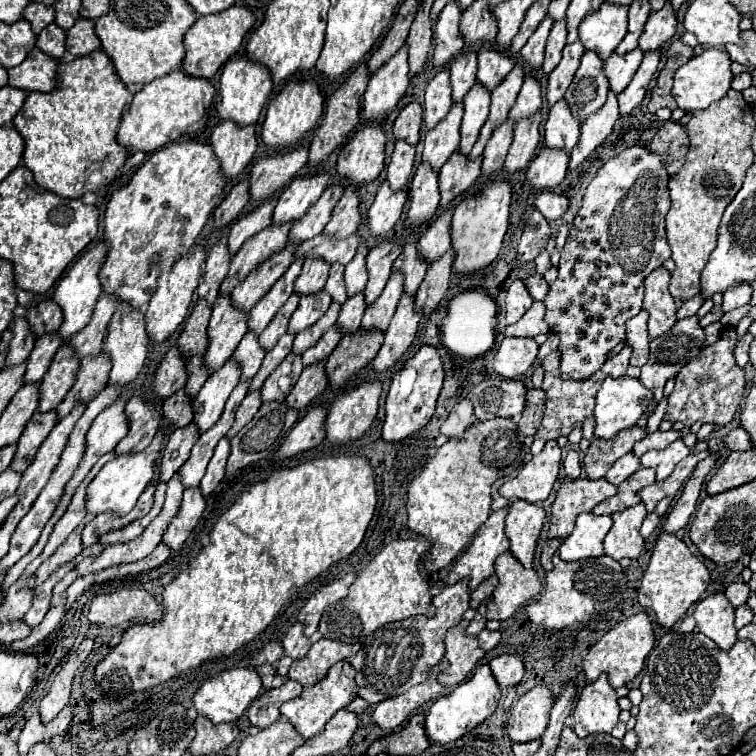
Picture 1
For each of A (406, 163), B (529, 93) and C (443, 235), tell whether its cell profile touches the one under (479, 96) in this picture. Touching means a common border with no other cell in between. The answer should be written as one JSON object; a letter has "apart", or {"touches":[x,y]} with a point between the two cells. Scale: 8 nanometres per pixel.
{"A":"apart","B":"apart","C":"apart"}

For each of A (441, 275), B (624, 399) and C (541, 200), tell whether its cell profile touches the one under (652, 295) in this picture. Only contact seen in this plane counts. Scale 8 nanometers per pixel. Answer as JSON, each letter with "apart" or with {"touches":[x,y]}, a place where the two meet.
{"A":"apart","B":"apart","C":"apart"}

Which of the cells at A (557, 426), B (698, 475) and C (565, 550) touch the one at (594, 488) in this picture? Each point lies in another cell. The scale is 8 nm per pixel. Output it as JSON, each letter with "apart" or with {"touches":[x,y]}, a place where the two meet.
{"A":"apart","B":"apart","C":{"touches":[575,523]}}

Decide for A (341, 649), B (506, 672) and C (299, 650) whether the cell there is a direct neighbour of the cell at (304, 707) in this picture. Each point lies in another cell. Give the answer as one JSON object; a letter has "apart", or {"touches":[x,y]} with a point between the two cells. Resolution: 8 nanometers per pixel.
{"A":{"touches":[327,672]},"B":"apart","C":"apart"}

